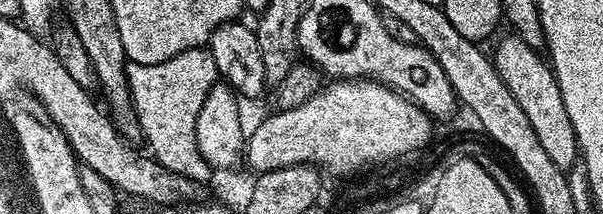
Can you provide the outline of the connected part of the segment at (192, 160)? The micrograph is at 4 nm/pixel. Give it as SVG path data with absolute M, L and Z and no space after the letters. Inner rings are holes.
M209 49L185 50L179 54L163 57L156 64L133 64L129 67L130 99L134 101L134 111L138 117L138 127L142 130L144 142L150 145L149 153L154 161L159 162L174 174L185 178L194 178L194 170L207 169L204 156L200 152L196 138L196 122L200 108L204 108L206 94L219 81L218 69Z

